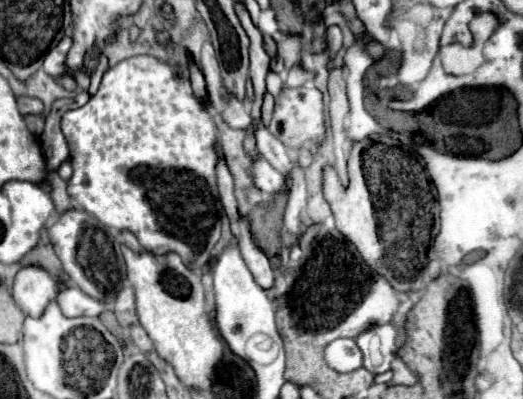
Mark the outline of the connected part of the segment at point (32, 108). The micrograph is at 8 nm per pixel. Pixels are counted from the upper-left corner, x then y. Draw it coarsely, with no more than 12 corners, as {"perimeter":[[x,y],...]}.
{"perimeter":[[17,98],[21,114],[41,114],[43,102],[37,98]]}

